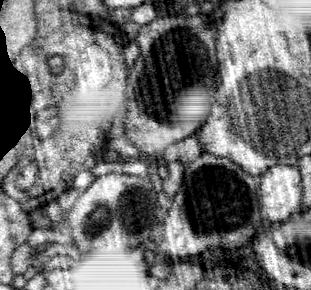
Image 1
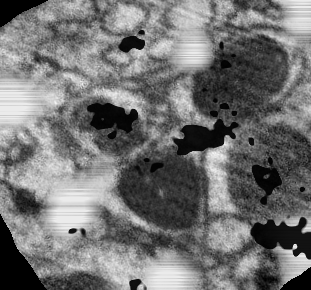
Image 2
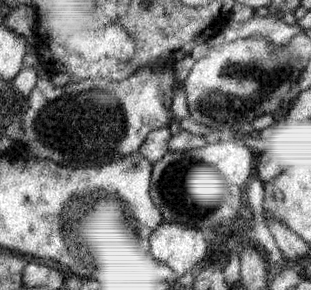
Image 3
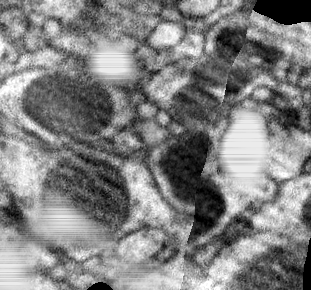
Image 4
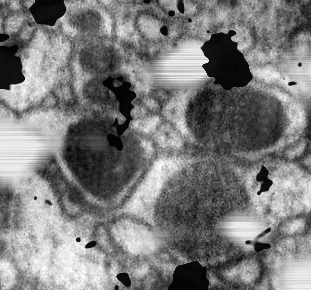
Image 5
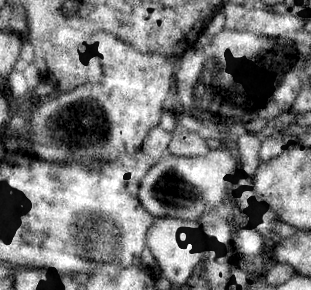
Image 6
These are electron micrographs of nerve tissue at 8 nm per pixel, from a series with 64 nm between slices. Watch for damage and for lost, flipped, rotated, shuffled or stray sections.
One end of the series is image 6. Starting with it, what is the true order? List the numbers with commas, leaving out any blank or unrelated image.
6, 3, 1, 2, 5, 4

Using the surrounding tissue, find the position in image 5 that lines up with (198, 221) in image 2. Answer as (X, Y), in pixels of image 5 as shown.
(116, 206)

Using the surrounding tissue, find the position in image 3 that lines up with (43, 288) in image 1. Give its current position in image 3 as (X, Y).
(310, 30)

